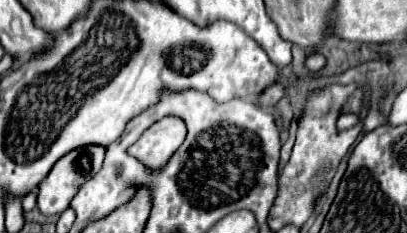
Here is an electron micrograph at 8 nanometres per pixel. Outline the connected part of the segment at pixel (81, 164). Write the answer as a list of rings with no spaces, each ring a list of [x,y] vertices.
[[[85,145],[69,151],[61,157],[45,181],[39,185],[37,207],[43,215],[59,215],[71,203],[71,197],[79,191],[83,181],[91,179],[99,165],[103,165],[105,147],[101,145]]]

